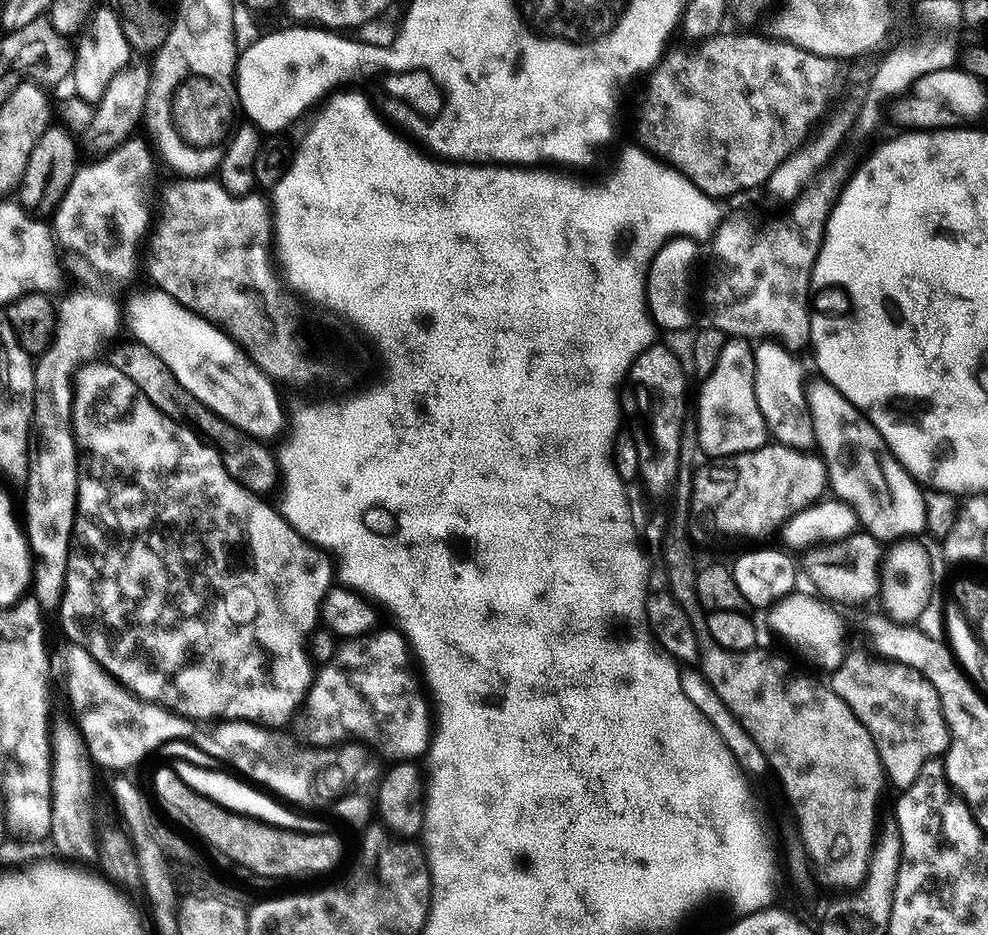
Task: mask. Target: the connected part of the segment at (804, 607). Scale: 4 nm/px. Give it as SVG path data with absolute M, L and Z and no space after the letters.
M795 592L784 596L767 613L771 628L786 642L794 646L804 657L818 667L833 672L839 668L847 653L846 628L833 605L815 595Z

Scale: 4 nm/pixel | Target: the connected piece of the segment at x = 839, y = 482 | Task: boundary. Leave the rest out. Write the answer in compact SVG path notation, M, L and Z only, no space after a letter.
M809 379L806 384L808 409L814 422L815 447L828 471L831 495L844 504L849 504L854 510L859 527L878 541L894 542L899 538L919 537L919 532L923 533L927 529L925 493L921 485L898 462L896 455L886 446L882 434L878 434L876 427L868 421L868 417L852 405L829 380L815 379Z

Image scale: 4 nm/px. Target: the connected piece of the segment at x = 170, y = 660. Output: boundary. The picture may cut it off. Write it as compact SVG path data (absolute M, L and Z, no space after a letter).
M89 362L80 365L74 373L74 383L72 386L72 434L76 437L76 450L78 453L78 463L80 465L80 477L78 478L78 494L76 495L76 521L72 531L72 549L68 555L68 573L66 574L66 586L64 587L64 598L58 609L58 617L64 626L64 632L73 641L71 642L77 648L84 648L94 657L100 665L103 666L108 675L114 677L118 683L123 684L125 688L134 696L139 696L141 700L147 700L149 704L159 704L161 708L169 708L170 711L178 713L180 716L193 718L198 722L208 722L213 718L223 718L225 720L247 720L263 726L265 729L276 730L279 724L284 724L292 715L297 715L298 709L303 705L306 699L306 693L312 687L314 679L314 668L310 663L310 657L307 650L308 637L318 624L318 609L328 589L334 584L334 564L330 559L329 553L319 549L315 544L299 536L298 533L286 523L283 516L275 507L267 504L266 499L261 498L257 493L234 479L228 472L222 462L220 453L205 442L195 431L186 430L181 421L167 416L158 406L150 400L138 388L122 370L118 370L110 362Z

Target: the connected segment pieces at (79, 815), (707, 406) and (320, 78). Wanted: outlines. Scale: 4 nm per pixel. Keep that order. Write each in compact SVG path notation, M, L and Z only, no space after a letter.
M53 719L50 724L50 739L52 741L52 831L50 840L56 843L60 852L69 852L72 856L88 856L97 851L98 832L92 829L92 812L88 809L88 799L92 796L93 761L88 755L88 746L84 735L71 719Z
M744 338L725 339L722 358L718 358L718 366L714 366L712 373L703 377L700 401L696 404L696 436L708 458L737 456L739 452L758 450L769 443L770 433L754 394L755 373L753 345Z
M323 26L304 27L308 28L265 31L251 46L239 53L236 81L240 107L243 115L248 115L245 117L261 133L280 132L290 127L316 99L319 101L325 94L339 89L343 85L340 83L350 79L352 72L359 68L366 74L376 74L376 60L380 60L383 43L359 44L348 37L351 35L336 30Z

